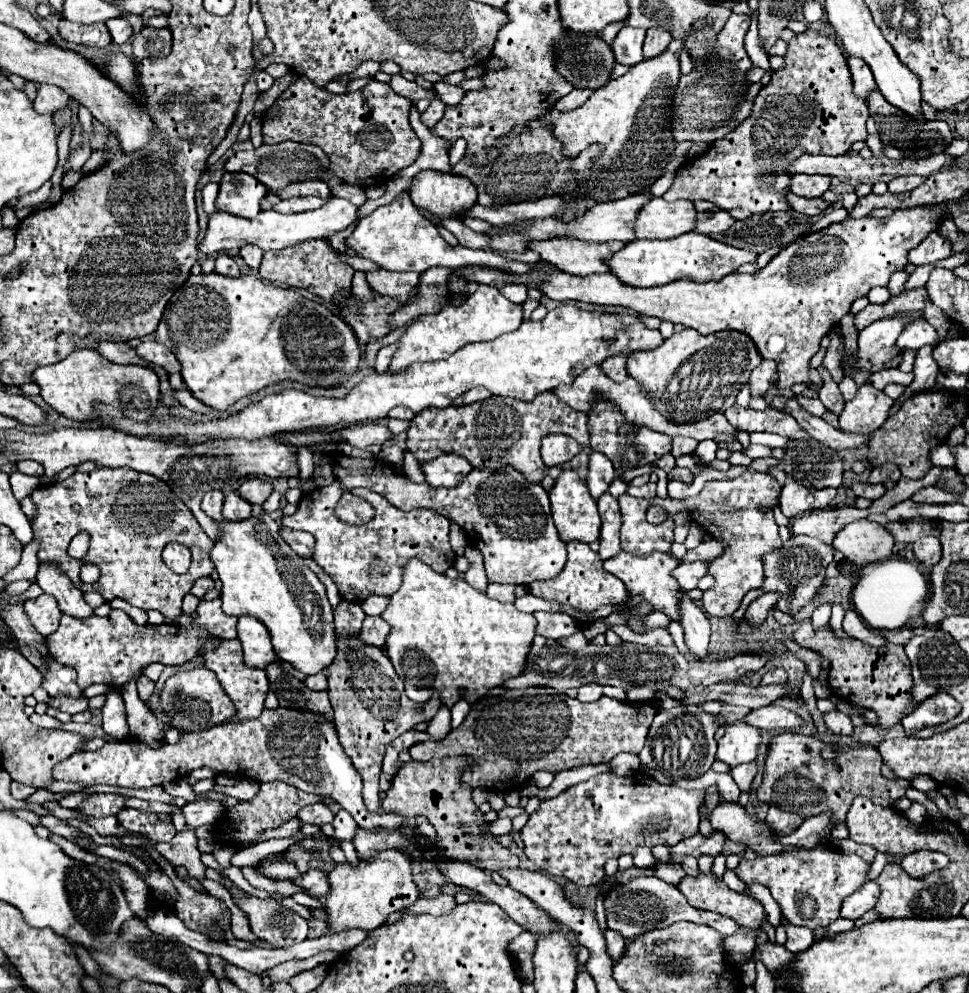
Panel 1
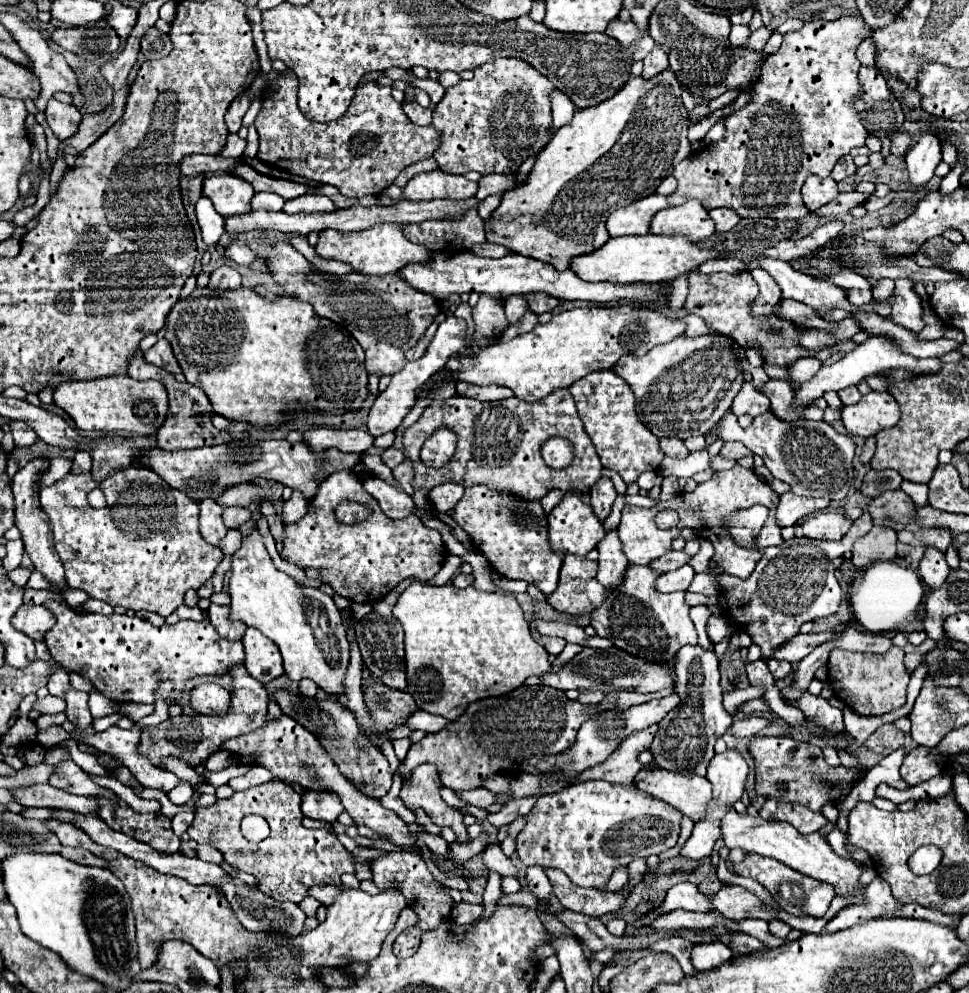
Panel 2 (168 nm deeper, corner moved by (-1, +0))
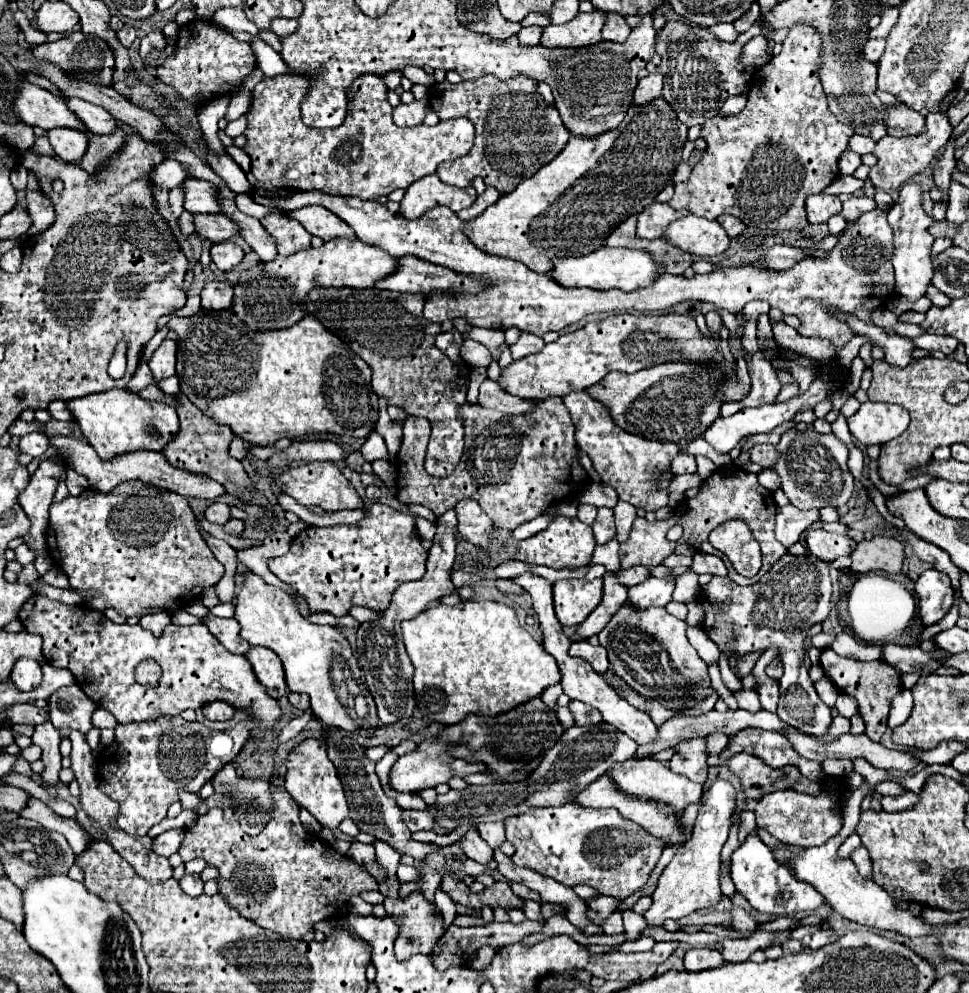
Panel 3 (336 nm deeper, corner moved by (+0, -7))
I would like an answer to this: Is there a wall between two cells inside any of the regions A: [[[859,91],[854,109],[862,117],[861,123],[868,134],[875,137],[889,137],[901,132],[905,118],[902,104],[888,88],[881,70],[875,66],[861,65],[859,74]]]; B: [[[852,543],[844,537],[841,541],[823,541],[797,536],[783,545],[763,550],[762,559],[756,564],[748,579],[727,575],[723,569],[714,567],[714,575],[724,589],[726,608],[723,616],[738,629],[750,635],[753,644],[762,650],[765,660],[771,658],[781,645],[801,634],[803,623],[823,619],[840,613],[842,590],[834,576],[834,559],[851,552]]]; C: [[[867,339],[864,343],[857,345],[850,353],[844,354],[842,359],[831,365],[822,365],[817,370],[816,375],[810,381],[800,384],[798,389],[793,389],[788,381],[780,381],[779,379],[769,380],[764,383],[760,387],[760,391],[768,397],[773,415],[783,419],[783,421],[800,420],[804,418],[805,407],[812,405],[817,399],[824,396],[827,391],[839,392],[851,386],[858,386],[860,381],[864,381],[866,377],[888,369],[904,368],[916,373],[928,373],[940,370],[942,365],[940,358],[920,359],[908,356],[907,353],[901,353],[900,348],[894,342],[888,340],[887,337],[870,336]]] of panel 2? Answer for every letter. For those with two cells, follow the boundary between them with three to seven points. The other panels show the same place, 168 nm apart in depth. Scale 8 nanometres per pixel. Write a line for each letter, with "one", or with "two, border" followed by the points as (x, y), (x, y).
A: one
B: one
C: two, border (794, 389), (792, 404), (797, 409), (804, 409)

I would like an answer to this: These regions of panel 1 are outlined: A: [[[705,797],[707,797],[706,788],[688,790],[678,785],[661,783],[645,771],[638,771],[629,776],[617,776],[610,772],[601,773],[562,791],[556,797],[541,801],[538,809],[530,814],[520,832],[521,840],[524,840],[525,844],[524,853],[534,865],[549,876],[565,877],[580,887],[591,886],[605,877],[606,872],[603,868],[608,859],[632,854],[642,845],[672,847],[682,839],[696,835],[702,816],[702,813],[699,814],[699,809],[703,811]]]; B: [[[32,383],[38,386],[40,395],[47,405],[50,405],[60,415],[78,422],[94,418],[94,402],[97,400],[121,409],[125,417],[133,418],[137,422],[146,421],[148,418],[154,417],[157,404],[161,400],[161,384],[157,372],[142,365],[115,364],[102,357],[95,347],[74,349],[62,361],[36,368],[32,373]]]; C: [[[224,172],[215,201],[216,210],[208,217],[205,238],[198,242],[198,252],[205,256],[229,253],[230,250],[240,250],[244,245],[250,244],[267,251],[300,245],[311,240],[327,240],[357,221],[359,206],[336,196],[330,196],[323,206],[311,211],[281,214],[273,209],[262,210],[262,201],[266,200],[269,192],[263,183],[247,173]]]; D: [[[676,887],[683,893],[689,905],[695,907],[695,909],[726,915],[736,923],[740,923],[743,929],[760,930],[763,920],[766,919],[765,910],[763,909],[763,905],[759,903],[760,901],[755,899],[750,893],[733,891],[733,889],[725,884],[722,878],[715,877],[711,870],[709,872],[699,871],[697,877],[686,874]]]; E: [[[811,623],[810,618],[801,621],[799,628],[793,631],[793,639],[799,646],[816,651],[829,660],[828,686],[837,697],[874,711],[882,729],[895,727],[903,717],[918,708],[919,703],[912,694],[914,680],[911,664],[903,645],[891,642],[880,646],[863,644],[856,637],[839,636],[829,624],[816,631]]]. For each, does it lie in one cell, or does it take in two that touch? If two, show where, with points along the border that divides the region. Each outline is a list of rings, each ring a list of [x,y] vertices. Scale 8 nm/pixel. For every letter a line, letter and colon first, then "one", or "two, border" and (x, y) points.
A: one
B: one
C: two, border (216, 210), (224, 210), (244, 218), (252, 218), (262, 210)
D: one
E: one

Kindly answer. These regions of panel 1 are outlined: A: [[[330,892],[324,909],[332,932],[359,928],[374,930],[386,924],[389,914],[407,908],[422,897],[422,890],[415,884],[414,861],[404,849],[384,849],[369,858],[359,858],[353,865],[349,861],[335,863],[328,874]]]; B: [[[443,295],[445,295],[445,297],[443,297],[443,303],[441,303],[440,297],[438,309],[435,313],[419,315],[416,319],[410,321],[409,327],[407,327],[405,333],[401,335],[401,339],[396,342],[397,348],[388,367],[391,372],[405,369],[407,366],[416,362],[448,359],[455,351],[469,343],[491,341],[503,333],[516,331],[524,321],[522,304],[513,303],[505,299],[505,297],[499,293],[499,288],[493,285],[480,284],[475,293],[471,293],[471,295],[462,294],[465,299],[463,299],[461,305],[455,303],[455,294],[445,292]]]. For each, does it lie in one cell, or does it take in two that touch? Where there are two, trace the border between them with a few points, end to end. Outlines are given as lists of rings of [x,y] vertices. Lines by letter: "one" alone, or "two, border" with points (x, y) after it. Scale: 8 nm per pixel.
A: one
B: one

